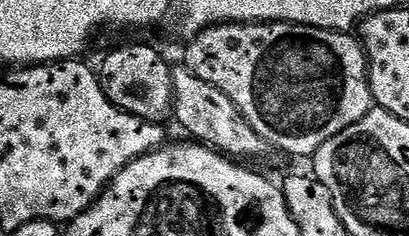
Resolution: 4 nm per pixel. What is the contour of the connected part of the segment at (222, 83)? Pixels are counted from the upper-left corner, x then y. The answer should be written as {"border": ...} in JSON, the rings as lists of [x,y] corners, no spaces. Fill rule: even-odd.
{"border":[[[211,24],[187,41],[183,67],[222,90],[273,149],[311,158],[334,134],[354,126],[374,106],[368,81],[368,54],[355,35],[305,24]]]}

